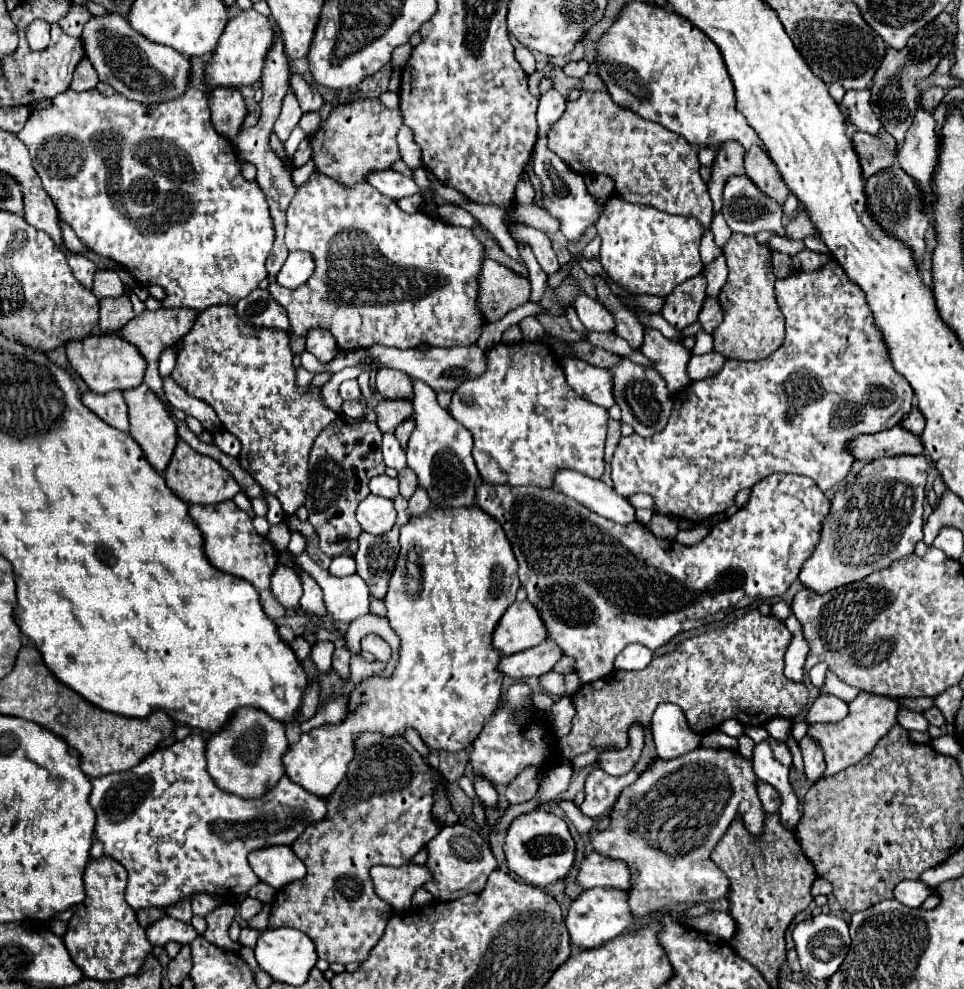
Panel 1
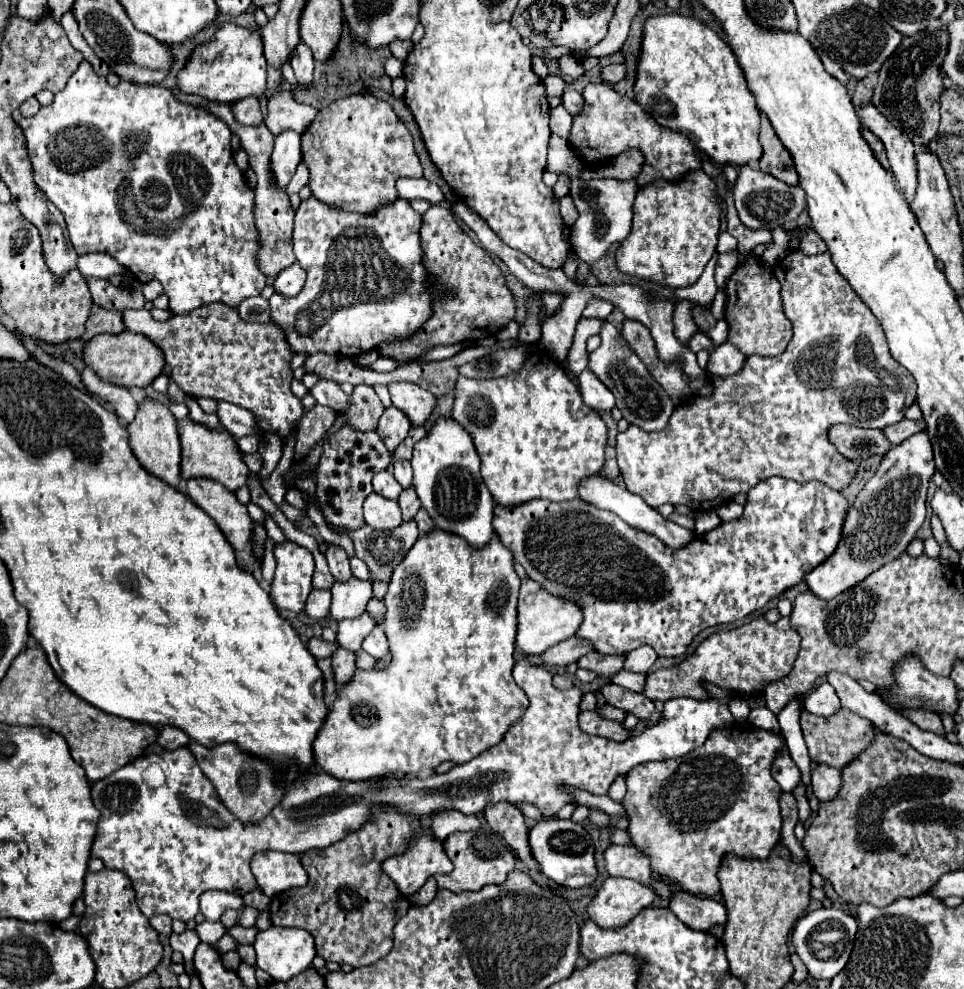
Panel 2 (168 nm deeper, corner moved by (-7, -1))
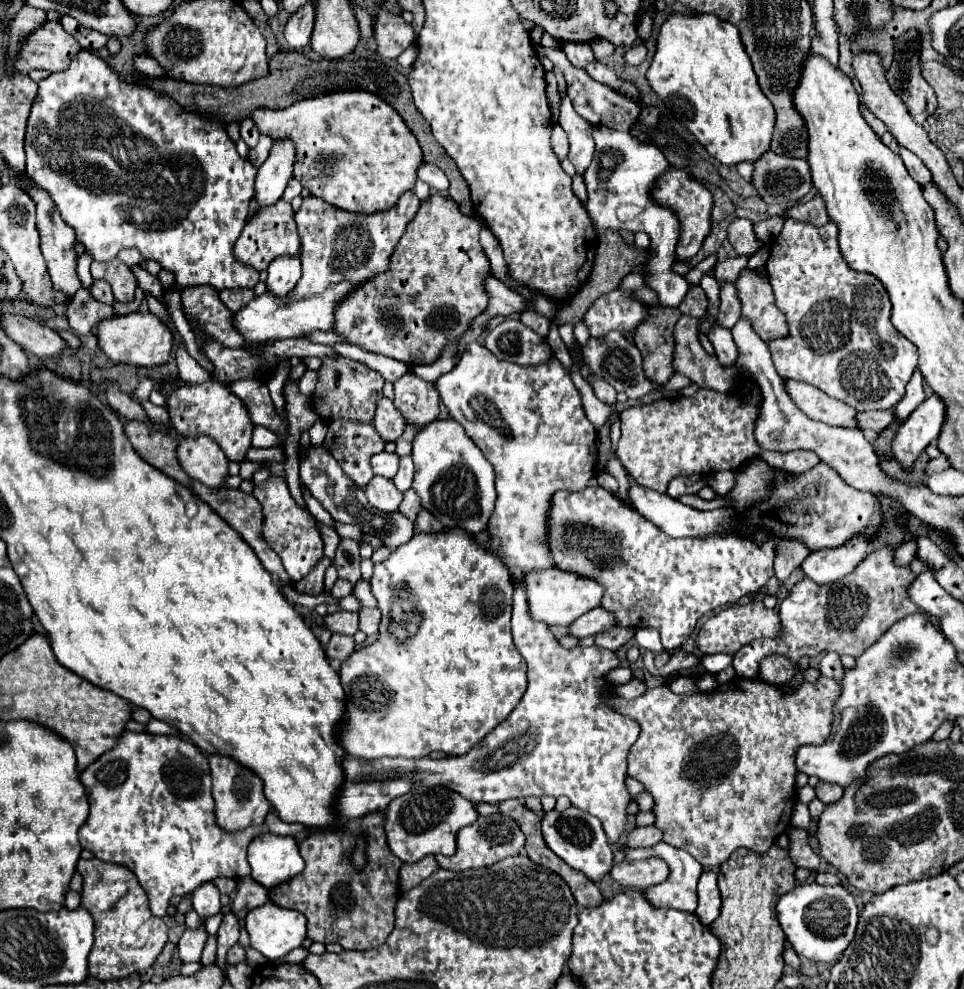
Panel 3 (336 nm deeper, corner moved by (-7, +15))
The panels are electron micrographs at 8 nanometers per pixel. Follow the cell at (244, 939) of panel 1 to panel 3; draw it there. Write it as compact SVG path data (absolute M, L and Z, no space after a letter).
M234 944L228 950L228 964L236 964L236 962L244 962L246 960L246 948L242 944Z

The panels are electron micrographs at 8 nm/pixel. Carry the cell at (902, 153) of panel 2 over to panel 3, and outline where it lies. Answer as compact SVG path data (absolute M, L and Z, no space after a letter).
M900 146L900 158L904 160L904 166L906 166L908 174L910 174L920 186L932 182L932 178L930 178L930 170L922 164L922 160L920 160L918 156L912 156L912 152L908 152L904 146Z

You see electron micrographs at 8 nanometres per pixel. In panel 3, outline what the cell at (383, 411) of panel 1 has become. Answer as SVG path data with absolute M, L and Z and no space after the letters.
M380 398L378 400L378 408L376 408L376 416L374 416L374 426L380 432L380 436L386 442L394 442L406 426L404 416L396 410L394 402L388 398Z

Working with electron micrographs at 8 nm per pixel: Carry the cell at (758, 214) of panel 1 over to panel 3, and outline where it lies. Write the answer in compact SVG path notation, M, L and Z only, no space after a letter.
M764 152L764 156L754 162L752 186L766 204L796 204L812 188L808 162Z

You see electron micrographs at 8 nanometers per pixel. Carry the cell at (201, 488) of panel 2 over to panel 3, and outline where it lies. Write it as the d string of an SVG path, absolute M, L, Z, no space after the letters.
M178 436L178 440L178 460L190 480L198 480L208 488L226 488L224 482L228 478L228 458L224 456L224 452L220 452L220 448L212 444L212 440L204 440L204 436L200 436L200 440L184 440L182 436Z

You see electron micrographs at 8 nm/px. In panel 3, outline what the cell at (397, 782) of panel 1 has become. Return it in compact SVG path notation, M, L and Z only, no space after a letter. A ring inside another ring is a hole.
M376 812L376 814L362 816L358 820L348 820L348 822L344 822L342 826L338 826L334 830L324 830L324 828L322 830L312 830L300 842L300 856L306 862L304 872L300 872L292 880L288 880L284 884L278 884L276 888L270 890L270 900L274 904L278 904L282 908L298 910L298 912L308 916L310 938L314 942L322 942L322 944L338 942L346 950L370 950L370 948L382 946L386 942L386 938L390 936L390 932L394 930L394 920L396 920L394 906L396 906L396 900L400 896L398 872L400 872L402 862L392 855L387 845L384 822L386 822L386 814ZM360 836L366 838L368 864L358 870L352 864L352 854L356 850L356 840Z

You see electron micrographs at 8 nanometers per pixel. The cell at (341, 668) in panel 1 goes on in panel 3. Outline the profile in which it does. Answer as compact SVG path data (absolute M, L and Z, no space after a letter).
M332 634L328 646L326 646L326 656L336 658L336 660L346 660L352 652L356 650L354 638L344 636L344 634Z

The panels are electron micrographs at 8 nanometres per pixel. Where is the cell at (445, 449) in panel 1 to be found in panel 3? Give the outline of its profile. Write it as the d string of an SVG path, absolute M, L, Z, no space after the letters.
M434 420L426 424L412 440L412 458L416 466L412 488L444 528L464 528L470 534L484 532L494 512L494 470L480 448L468 438L464 428L452 420Z

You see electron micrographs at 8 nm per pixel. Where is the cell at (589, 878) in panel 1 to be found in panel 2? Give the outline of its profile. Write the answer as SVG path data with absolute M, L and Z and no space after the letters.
M610 846L604 852L606 858L606 870L610 876L622 876L622 878L632 878L638 880L642 884L652 884L658 892L658 898L662 898L664 902L668 902L670 898L670 890L666 886L662 886L660 882L652 880L652 868L650 868L650 860L648 856L644 856L644 852L640 852L636 846Z

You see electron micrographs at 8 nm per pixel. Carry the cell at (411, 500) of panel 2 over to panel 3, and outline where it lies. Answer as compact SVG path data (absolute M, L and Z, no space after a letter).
M410 488L408 492L404 492L404 500L402 500L402 504L400 504L400 512L402 512L404 516L408 516L410 520L414 520L416 514L418 514L418 510L420 510L420 498L418 498L416 492Z

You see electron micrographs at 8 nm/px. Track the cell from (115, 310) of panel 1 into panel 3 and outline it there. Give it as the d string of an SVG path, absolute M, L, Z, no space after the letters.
M80 288L66 310L66 318L70 322L70 328L74 332L78 332L82 336L82 332L90 332L98 322L112 318L114 316L114 308L108 304L102 304L98 300L92 298L92 294L88 292L88 288Z

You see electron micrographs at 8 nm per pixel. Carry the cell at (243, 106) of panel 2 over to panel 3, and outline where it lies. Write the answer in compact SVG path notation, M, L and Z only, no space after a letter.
M342 90L300 100L284 110L258 108L252 112L252 120L262 134L272 136L274 140L290 136L296 144L294 176L310 190L312 196L318 196L348 212L380 212L392 208L404 190L414 186L416 168L422 164L422 150L412 130L404 124L400 114L390 108L390 104L372 92Z

